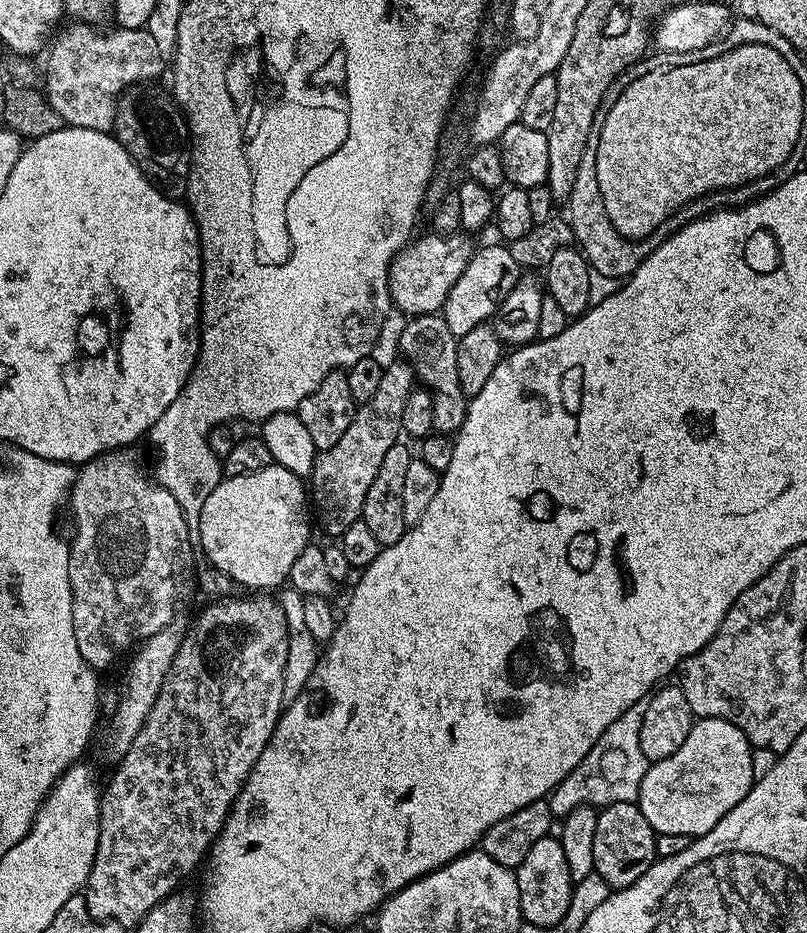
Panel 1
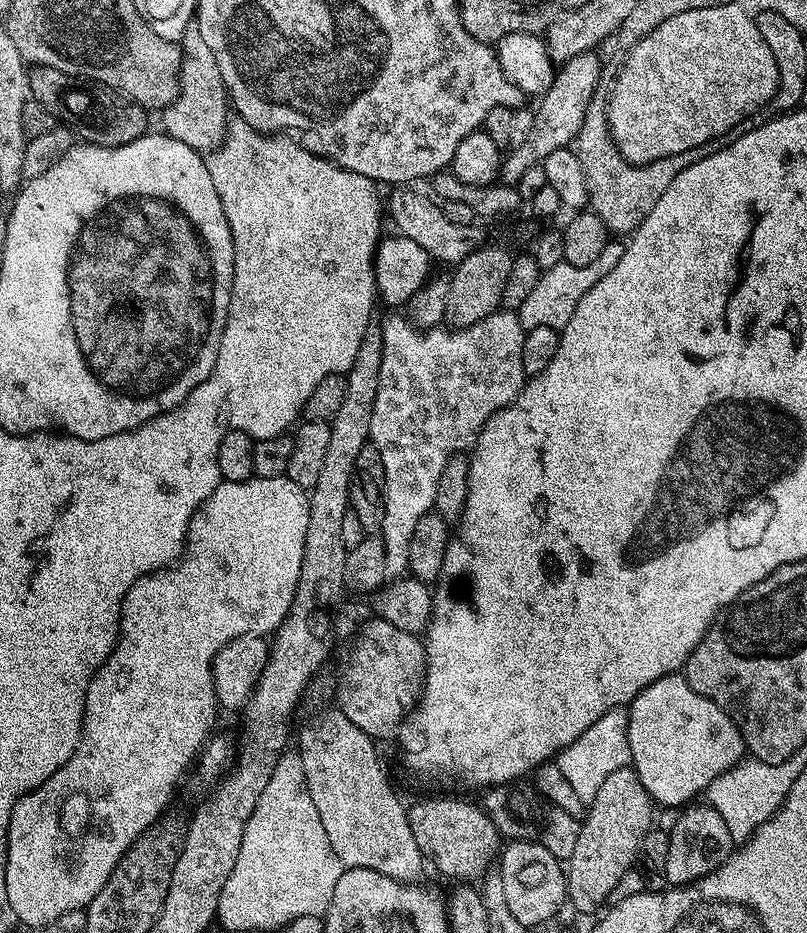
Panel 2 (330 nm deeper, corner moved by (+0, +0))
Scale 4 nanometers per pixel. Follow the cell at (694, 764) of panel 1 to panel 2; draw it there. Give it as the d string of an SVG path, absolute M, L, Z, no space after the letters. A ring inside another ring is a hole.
M700 802L695 806L685 807L680 814L676 825L668 832L670 854L666 854L666 878L672 886L683 886L701 880L720 864L725 864L734 851L732 835L730 830L726 830L726 822L722 814L718 814L718 810ZM696 806L697 808L692 808Z

